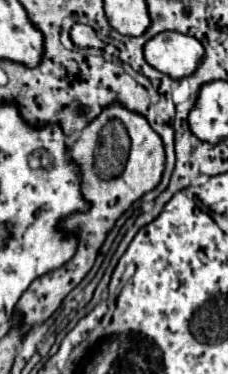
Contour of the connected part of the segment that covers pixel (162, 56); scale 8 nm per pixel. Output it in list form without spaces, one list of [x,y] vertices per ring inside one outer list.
[[[159,32],[147,40],[143,48],[145,60],[171,78],[185,78],[193,74],[203,54],[201,42],[181,32]]]

